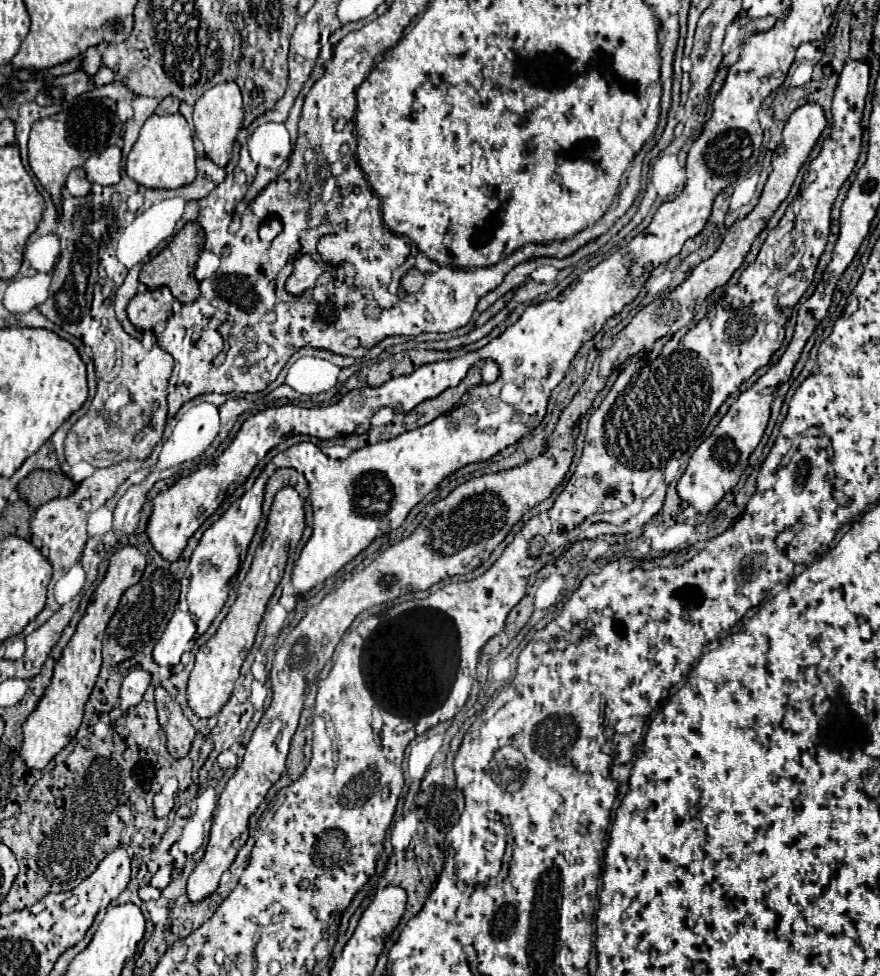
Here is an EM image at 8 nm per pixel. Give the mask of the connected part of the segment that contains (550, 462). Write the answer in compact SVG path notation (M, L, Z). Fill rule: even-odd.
M598 362L594 364L590 376L574 396L574 400L564 408L560 420L548 438L544 452L538 458L532 458L524 466L504 470L498 474L486 474L474 480L468 480L454 488L444 500L432 504L424 522L404 540L392 544L382 552L372 564L364 570L354 572L352 578L344 580L340 588L332 590L320 604L312 606L306 616L292 628L282 646L278 646L276 656L270 668L272 682L272 704L258 722L252 740L246 746L242 764L236 768L236 774L228 780L224 792L220 794L218 806L214 810L210 840L206 846L204 858L196 864L194 872L188 876L188 900L200 902L210 896L222 878L222 874L232 866L238 850L248 840L248 818L264 802L270 786L284 774L286 756L290 740L296 732L298 718L304 704L304 694L312 678L320 674L326 662L332 658L336 644L342 634L354 622L354 618L376 604L384 604L396 596L402 596L412 590L428 590L432 584L456 576L468 574L478 568L492 550L508 536L514 524L542 500L546 500L554 488L564 480L572 456L574 442L578 436L578 422L582 414L592 406L596 394L604 388L606 380L600 378Z

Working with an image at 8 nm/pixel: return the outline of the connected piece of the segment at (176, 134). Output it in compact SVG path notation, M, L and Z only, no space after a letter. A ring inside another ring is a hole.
M170 114L170 116L150 116L132 146L128 160L126 160L126 172L132 180L136 180L140 186L146 188L180 188L194 180L196 176L196 152L194 152L194 130L188 126L182 114Z

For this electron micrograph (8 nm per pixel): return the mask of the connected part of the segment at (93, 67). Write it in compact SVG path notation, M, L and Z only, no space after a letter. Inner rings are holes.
M90 48L82 58L82 68L80 70L84 70L86 74L92 76L92 74L98 72L98 68L100 68L100 52L98 52L98 48Z

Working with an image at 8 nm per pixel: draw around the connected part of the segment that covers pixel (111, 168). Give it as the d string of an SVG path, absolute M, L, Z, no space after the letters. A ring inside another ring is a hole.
M108 146L102 154L90 156L84 164L90 182L100 186L112 186L120 182L120 148Z

